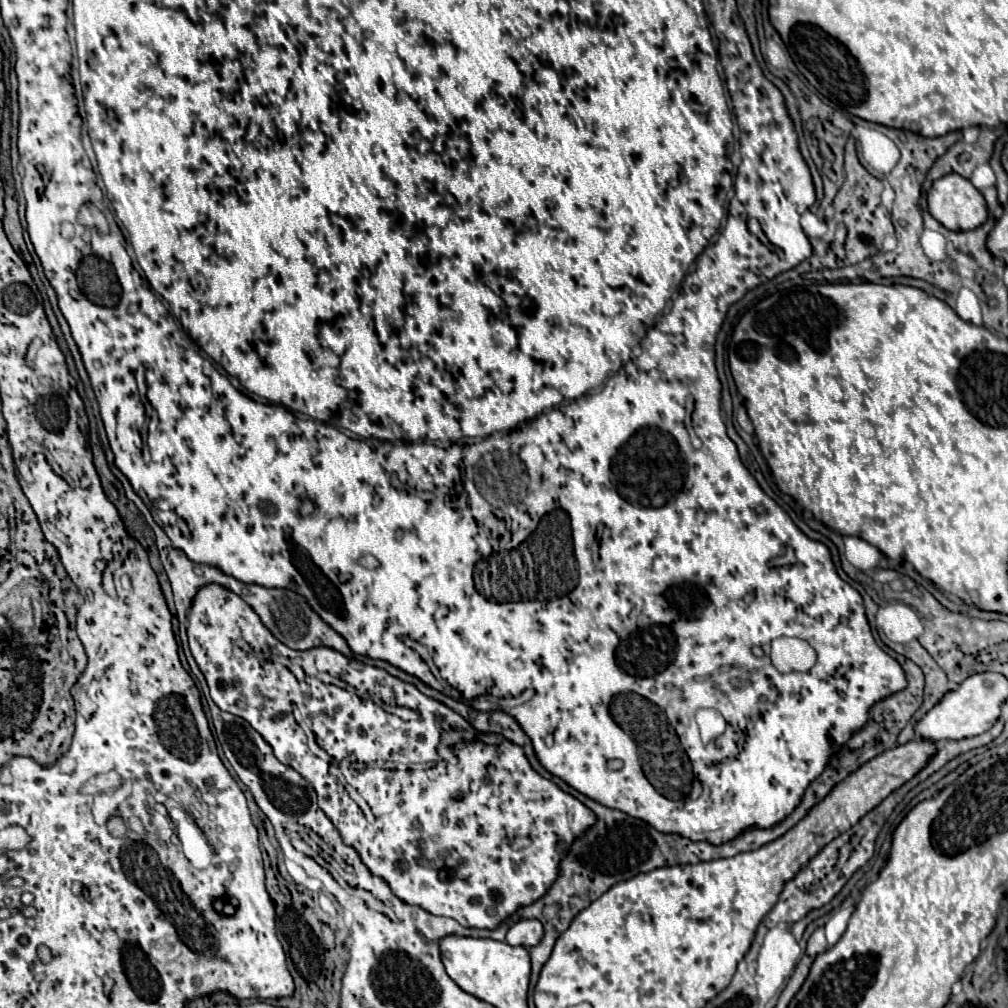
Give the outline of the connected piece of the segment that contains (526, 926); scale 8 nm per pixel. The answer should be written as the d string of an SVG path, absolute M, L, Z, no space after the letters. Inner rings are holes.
M520 921L516 925L510 927L508 935L506 935L506 943L512 947L536 947L542 941L542 925L538 921Z

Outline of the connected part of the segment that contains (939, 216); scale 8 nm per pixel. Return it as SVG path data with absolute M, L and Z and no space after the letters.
M946 175L932 185L928 191L928 209L936 221L954 233L978 229L988 219L982 193L960 175Z

